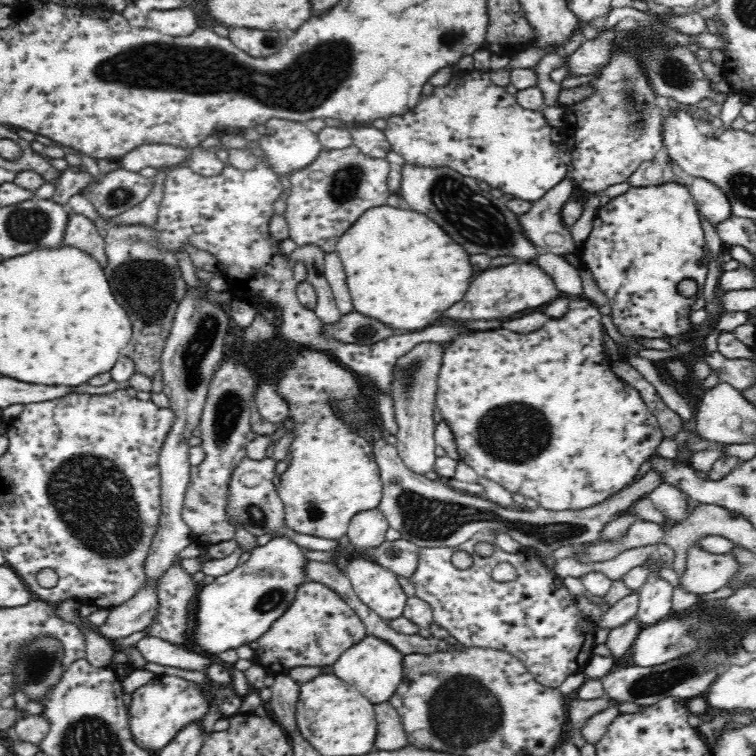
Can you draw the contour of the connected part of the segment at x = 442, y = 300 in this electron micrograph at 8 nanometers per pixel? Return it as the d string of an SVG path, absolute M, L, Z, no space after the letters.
M382 205L366 210L354 224L340 236L335 252L342 261L347 288L350 288L355 312L376 318L392 330L419 331L440 318L452 304L464 298L474 270L470 264L470 254L450 240L450 236L428 216L404 210L404 207Z

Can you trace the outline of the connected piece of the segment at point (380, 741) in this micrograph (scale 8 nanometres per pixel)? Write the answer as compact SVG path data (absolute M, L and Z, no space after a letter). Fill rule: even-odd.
M390 701L374 704L376 720L378 720L378 732L374 746L378 750L398 750L408 744L408 737L404 730L398 711L394 709Z

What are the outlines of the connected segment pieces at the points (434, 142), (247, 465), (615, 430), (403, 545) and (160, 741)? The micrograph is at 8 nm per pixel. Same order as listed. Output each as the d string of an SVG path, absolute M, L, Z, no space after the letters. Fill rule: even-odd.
M455 71L449 84L434 87L432 94L423 95L414 108L387 119L383 131L390 141L391 150L400 154L406 163L420 167L448 166L464 176L502 190L506 197L532 203L568 177L569 166L558 156L552 141L552 127L543 113L522 108L515 95L494 85L486 71Z
M248 457L242 458L237 462L236 468L233 468L232 476L229 480L228 500L226 512L229 523L234 525L237 522L244 530L247 530L254 536L262 534L281 534L286 533L286 538L294 541L300 548L312 550L338 550L336 540L318 538L306 534L293 534L285 524L285 510L283 502L278 496L277 489L274 487L274 476L276 476L276 461L272 457L266 457L262 460L252 460Z
M574 298L569 302L568 312L558 318L550 320L544 328L530 332L530 334L514 334L510 330L474 331L470 334L462 334L446 344L446 352L442 358L435 406L438 419L443 420L452 430L456 441L456 450L459 458L468 466L471 466L479 476L488 478L501 484L506 490L514 494L519 492L525 497L534 498L540 507L548 510L580 510L590 508L595 504L604 502L616 492L631 485L638 478L640 466L657 452L658 445L664 435L659 423L644 403L644 399L632 385L622 382L610 368L610 360L604 350L602 342L602 314L599 308L587 298Z
M403 538L396 541L384 541L382 544L369 548L366 556L394 574L400 574L410 581L410 576L418 569L418 547Z
M156 675L148 684L136 688L131 694L131 707L128 712L129 729L133 738L142 741L146 748L162 750L190 722L200 722L210 710L210 701L206 700L202 690L206 688L214 694L215 704L220 706L228 695L233 695L231 686L209 687L206 683L196 684L174 675Z

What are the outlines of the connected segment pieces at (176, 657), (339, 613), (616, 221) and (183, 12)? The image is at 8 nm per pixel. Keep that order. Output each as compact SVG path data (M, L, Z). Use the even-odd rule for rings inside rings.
M150 635L139 640L136 646L138 652L144 656L147 662L154 662L154 664L162 666L203 671L208 665L218 662L216 658L211 656L200 655Z
M308 581L298 587L286 612L283 612L282 616L272 623L270 630L257 640L259 646L255 650L255 662L274 676L286 675L289 669L296 666L332 666L338 656L342 656L342 652L346 652L347 648L354 646L366 635L366 625L362 623L362 619L334 589L322 583Z
M675 181L660 186L631 186L624 194L597 209L592 231L576 252L576 258L577 263L592 272L598 287L610 300L612 321L622 335L630 339L641 336L674 341L693 326L691 307L697 300L703 299L709 261L704 253L700 215L689 187ZM688 278L698 283L698 292L692 298L685 298L678 292L680 282Z
M188 8L154 10L146 15L146 28L150 27L170 36L190 36L194 28L198 28L198 18Z

